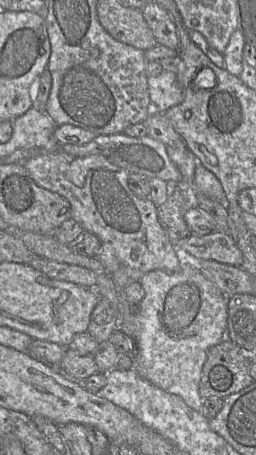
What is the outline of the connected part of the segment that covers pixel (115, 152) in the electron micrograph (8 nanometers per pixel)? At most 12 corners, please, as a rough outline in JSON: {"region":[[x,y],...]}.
{"region":[[124,133],[84,145],[57,143],[75,157],[112,164],[170,184],[183,180],[166,145]]}

